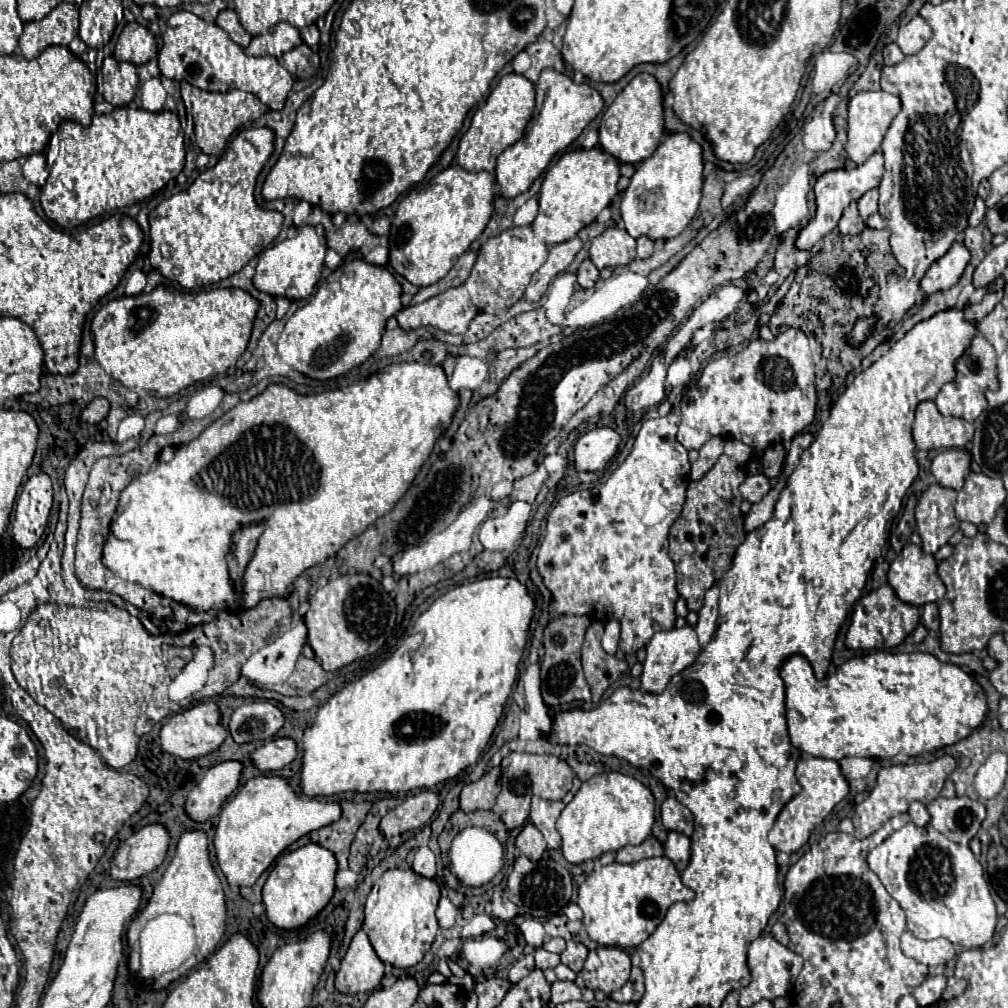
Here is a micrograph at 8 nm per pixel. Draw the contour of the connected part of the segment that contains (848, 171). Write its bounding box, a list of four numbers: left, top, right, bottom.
[795,150,885,250]

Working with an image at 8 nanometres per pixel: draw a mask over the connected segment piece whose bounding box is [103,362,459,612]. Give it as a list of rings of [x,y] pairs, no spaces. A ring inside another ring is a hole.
[[[397,362],[397,364],[387,366],[387,370],[376,372],[365,380],[353,384],[353,386],[347,386],[347,388],[341,388],[341,390],[325,390],[319,394],[297,394],[295,390],[291,390],[291,388],[287,388],[283,384],[269,384],[263,394],[251,398],[249,402],[239,402],[233,410],[223,414],[205,432],[201,432],[195,440],[191,440],[189,444],[183,444],[181,448],[177,448],[171,462],[161,462],[151,472],[137,476],[121,492],[119,506],[115,510],[115,518],[111,522],[111,534],[109,534],[109,538],[105,542],[105,548],[103,548],[103,564],[111,572],[121,576],[123,580],[133,582],[133,584],[141,584],[143,588],[147,588],[151,592],[157,592],[163,598],[171,598],[171,600],[175,600],[179,604],[185,604],[185,606],[189,606],[189,608],[193,608],[197,612],[205,612],[205,610],[234,610],[233,612],[238,612],[239,602],[237,594],[235,594],[235,590],[231,586],[231,580],[229,580],[229,568],[227,568],[226,560],[227,552],[231,551],[231,534],[235,530],[239,530],[241,526],[247,526],[251,522],[267,520],[267,526],[265,526],[265,530],[263,530],[263,534],[259,538],[255,554],[253,554],[253,558],[247,564],[245,574],[243,574],[243,602],[241,602],[241,606],[243,608],[253,608],[267,596],[283,596],[283,594],[287,594],[287,588],[307,568],[323,564],[327,558],[335,556],[351,538],[359,536],[377,518],[381,518],[383,514],[393,510],[397,500],[405,494],[409,484],[419,474],[423,462],[429,458],[437,438],[442,436],[449,428],[457,404],[459,404],[457,392],[449,388],[443,368],[440,365],[429,363]]]

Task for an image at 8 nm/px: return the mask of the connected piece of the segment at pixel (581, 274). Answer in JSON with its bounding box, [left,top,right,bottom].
[577,260,599,288]

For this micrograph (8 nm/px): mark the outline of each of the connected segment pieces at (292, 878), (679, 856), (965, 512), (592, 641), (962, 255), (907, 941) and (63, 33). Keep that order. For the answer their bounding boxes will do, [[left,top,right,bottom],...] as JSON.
[[263,842,337,930],[665,832,691,872],[955,472,1007,526],[583,622,627,706],[921,242,969,296],[901,930,957,966],[19,2,79,60]]

